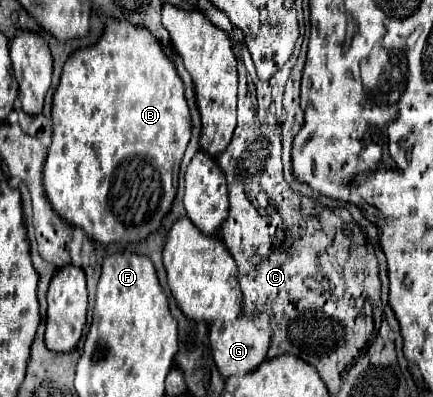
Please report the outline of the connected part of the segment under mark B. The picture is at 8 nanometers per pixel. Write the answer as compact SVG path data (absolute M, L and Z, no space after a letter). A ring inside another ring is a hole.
M111 21L111 25L105 27L105 33L101 35L97 45L81 49L67 59L59 87L53 97L51 119L53 119L53 143L49 147L47 159L45 159L43 187L45 187L47 199L51 201L51 207L59 213L59 217L63 217L73 227L81 227L91 239L95 239L103 245L143 241L149 233L157 231L163 217L169 213L175 193L177 193L179 165L181 165L185 147L191 137L191 113L189 113L189 107L187 107L187 101L183 95L183 81L175 73L175 67L171 65L171 61L161 51L161 45L155 39L155 35L147 33L147 29L139 29L137 25L131 25L129 21Z

